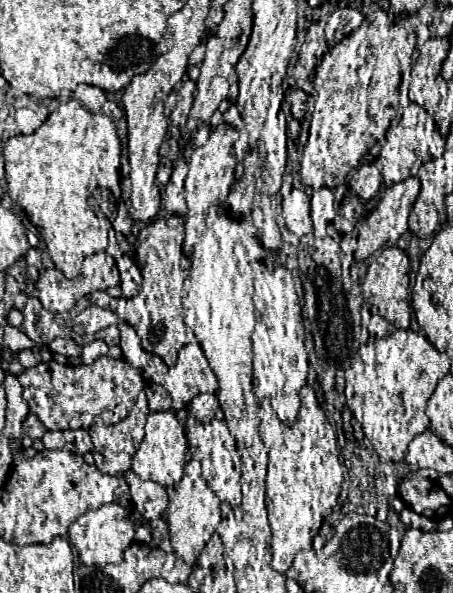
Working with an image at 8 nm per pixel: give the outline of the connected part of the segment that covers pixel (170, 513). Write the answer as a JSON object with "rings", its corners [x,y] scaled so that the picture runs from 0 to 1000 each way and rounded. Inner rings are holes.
{"rings":[[[417,777],[408,784],[408,798],[400,815],[391,818],[391,828],[382,841],[373,845],[373,855],[364,862],[364,879],[369,879],[369,899],[373,899],[373,916],[395,943],[404,943],[413,953],[430,953],[448,919],[466,906],[475,885],[488,879],[483,865],[488,845],[457,825],[457,818],[444,808],[444,784],[435,777]]]}

